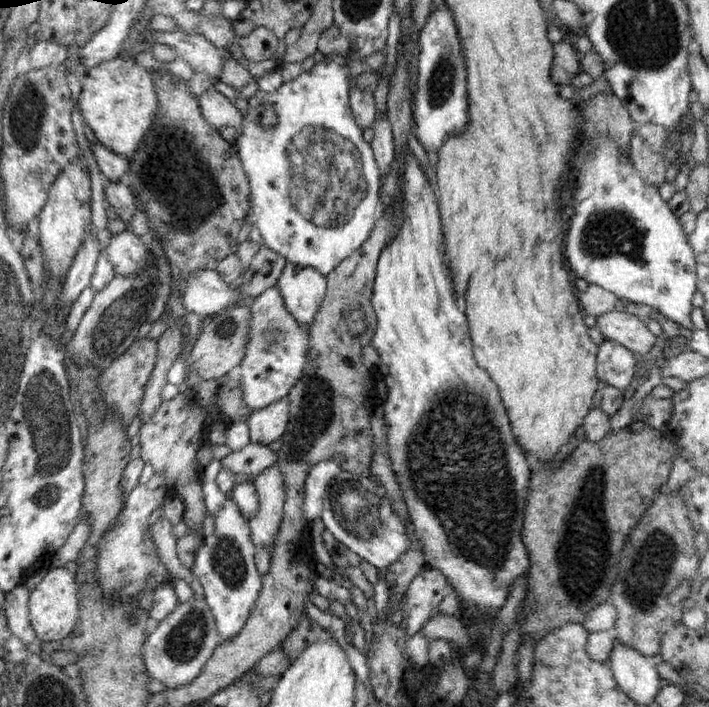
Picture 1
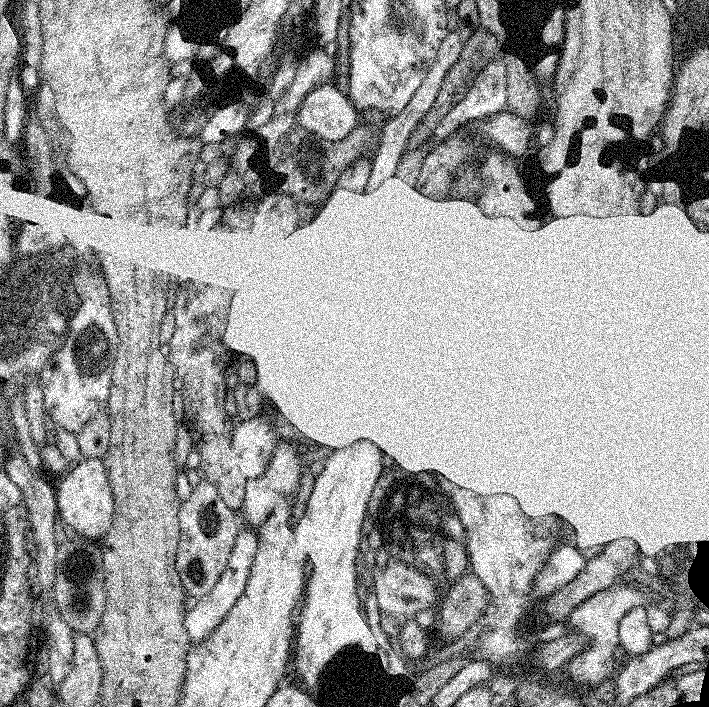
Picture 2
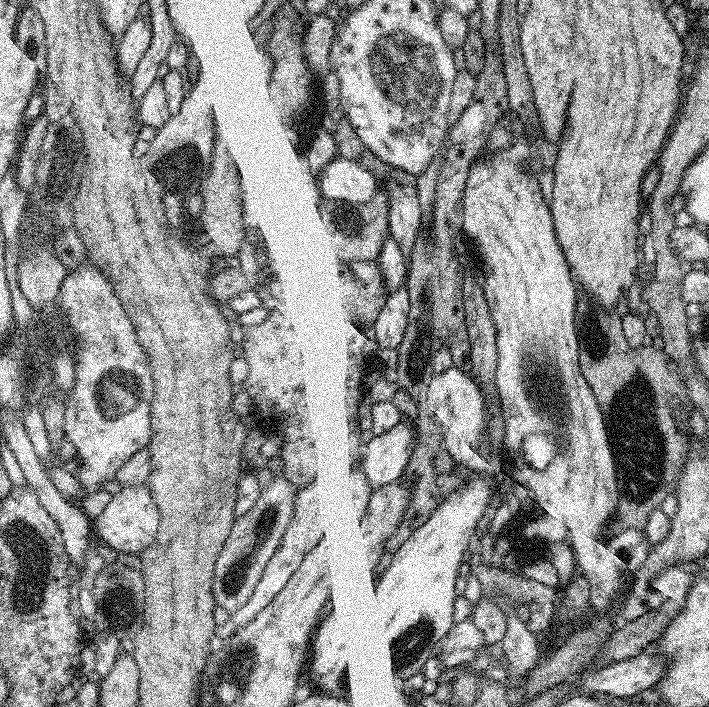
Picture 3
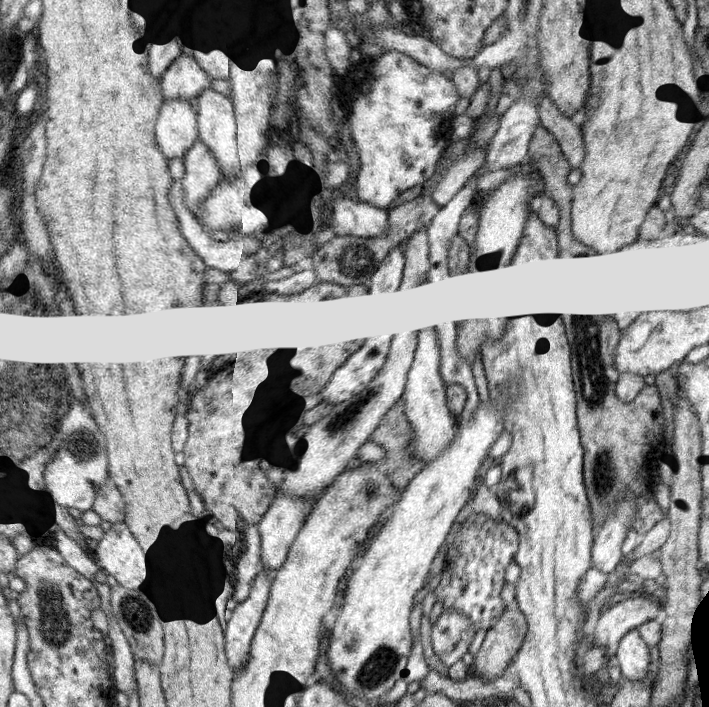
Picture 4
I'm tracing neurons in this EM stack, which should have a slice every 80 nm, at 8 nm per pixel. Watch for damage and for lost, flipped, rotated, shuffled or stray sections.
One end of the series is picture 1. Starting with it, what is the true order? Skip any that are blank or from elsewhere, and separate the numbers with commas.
1, 3, 2, 4

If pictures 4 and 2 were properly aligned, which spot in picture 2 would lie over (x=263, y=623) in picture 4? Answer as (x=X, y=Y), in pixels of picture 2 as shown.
(x=236, y=613)

